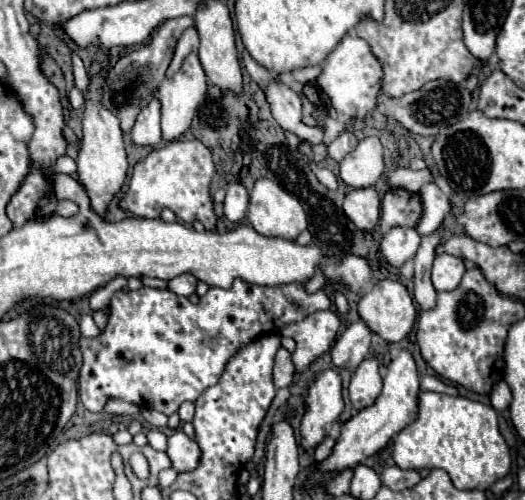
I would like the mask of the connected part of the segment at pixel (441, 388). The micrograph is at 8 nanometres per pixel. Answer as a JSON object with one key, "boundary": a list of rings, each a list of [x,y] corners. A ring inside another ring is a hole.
{"boundary":[[[423,376],[421,378],[421,388],[423,390],[433,390],[433,392],[445,392],[445,394],[451,394],[451,396],[457,396],[459,394],[457,386],[451,386],[451,384],[443,382],[437,376]]]}

